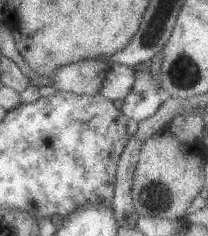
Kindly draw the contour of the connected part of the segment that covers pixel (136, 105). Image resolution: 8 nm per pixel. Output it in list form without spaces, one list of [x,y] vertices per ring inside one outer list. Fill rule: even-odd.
[[[149,62],[137,64],[134,68],[135,78],[133,86],[122,100],[120,111],[127,120],[141,122],[155,114],[162,103],[159,97],[159,83],[149,74]]]

